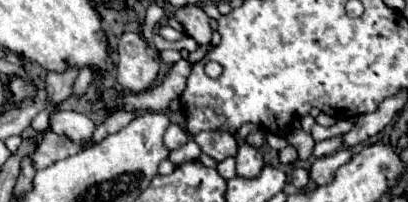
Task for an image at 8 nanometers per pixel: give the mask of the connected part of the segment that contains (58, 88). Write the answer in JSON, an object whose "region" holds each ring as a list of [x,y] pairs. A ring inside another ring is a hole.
{"region":[[[69,66],[65,72],[47,74],[45,92],[47,92],[47,98],[51,100],[51,104],[59,106],[65,98],[69,98],[73,94],[73,82],[75,82],[77,74],[79,74],[79,68],[75,68],[75,66]]]}

